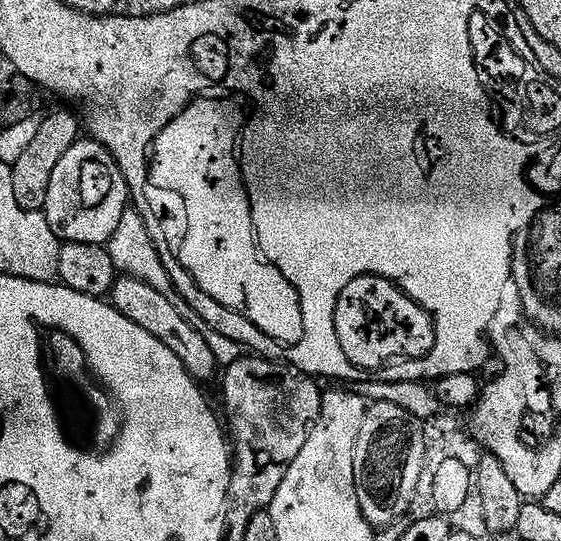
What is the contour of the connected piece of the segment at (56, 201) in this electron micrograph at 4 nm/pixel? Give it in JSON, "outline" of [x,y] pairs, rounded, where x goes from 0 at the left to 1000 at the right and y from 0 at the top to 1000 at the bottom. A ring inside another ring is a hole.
{"outline":[[[141,255],[128,270],[128,277],[121,277],[114,292],[107,292],[100,314],[93,314],[93,336],[86,344],[86,366],[78,390],[105,445],[119,451],[187,455],[200,440],[200,433],[207,433],[207,416],[212,414],[214,403],[221,403],[221,392],[234,370],[232,348],[225,340],[221,322],[216,311],[203,301],[194,277],[185,268],[173,266],[169,259]]]}

